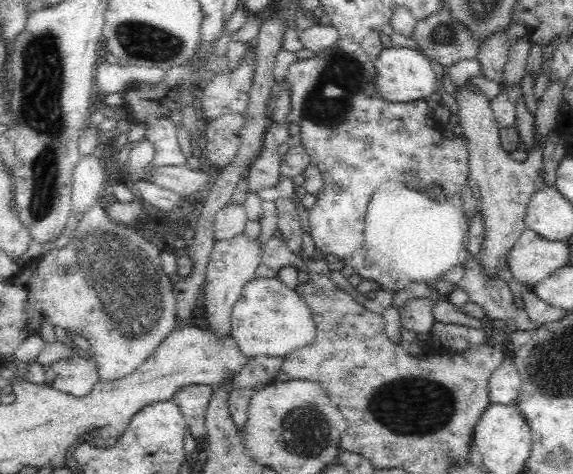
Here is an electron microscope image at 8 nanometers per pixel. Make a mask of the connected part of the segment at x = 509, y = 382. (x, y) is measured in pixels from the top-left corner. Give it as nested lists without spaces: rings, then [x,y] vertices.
[[[510,357],[492,373],[488,382],[490,404],[510,405],[517,401],[521,390],[521,377]]]

